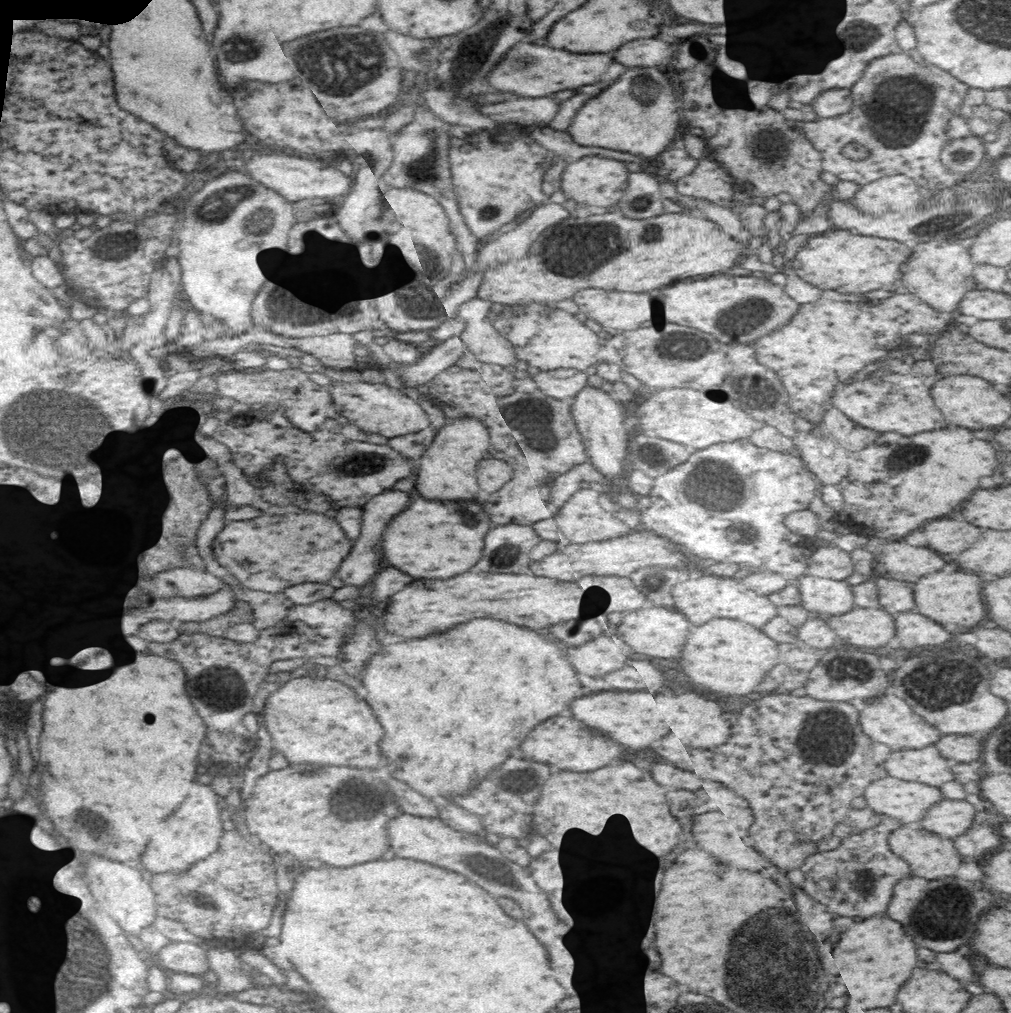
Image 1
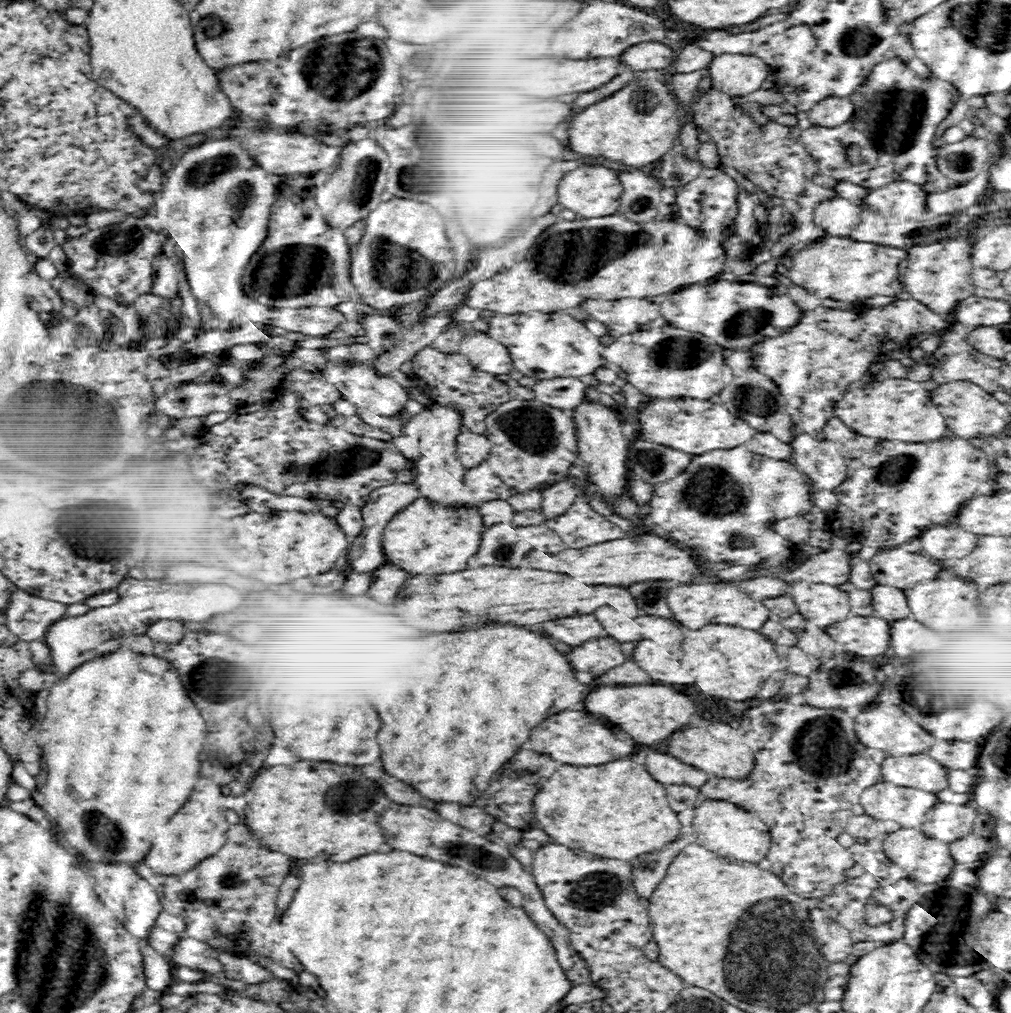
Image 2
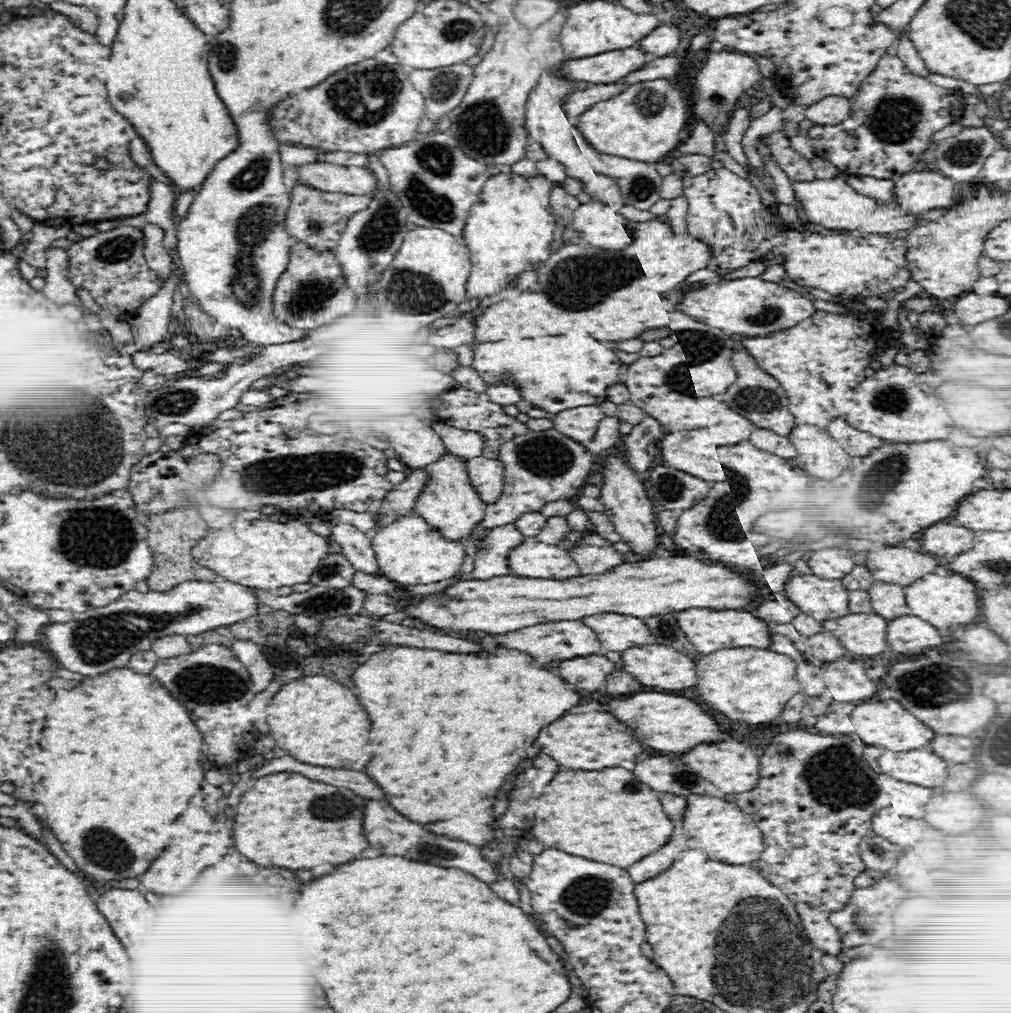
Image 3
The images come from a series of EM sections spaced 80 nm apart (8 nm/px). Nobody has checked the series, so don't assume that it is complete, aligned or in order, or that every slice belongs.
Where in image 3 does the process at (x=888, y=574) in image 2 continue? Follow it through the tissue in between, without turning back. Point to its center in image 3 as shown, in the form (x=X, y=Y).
(x=896, y=565)

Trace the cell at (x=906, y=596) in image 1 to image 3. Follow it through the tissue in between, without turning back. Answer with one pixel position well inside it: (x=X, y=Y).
(x=889, y=601)

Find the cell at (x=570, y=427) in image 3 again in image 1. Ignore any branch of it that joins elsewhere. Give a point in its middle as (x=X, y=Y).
(x=564, y=384)

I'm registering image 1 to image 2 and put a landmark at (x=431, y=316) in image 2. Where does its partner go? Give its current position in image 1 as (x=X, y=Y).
(x=451, y=342)

